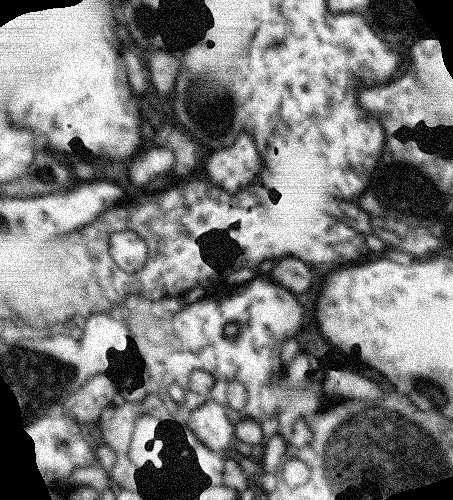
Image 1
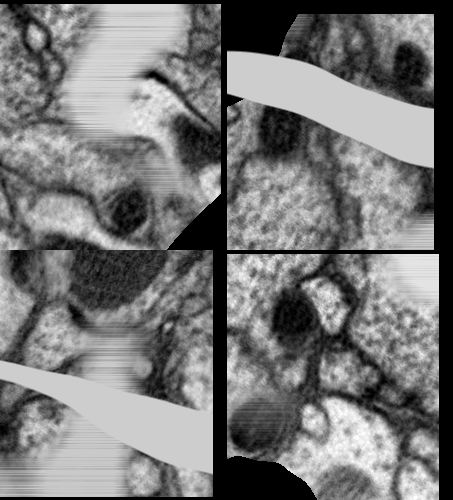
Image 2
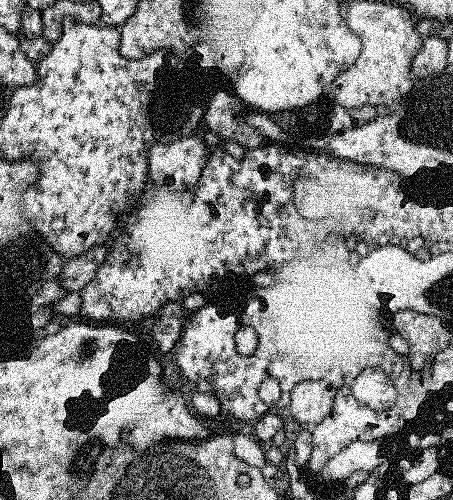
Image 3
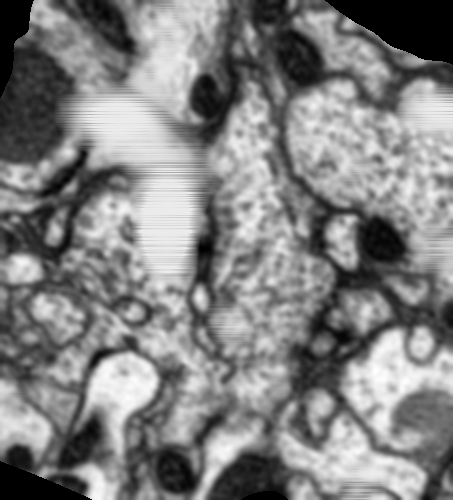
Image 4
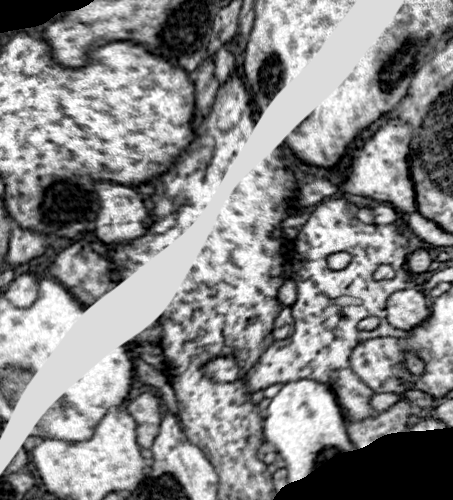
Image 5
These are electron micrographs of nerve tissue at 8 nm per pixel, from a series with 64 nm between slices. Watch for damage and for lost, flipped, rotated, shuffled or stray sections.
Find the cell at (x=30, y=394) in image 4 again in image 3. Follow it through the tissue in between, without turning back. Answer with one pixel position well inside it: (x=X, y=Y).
(x=427, y=335)

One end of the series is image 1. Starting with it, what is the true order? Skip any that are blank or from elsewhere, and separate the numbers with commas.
1, 3, 5, 2, 4

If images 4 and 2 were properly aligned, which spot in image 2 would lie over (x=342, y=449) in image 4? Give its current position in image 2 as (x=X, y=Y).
(x=425, y=490)

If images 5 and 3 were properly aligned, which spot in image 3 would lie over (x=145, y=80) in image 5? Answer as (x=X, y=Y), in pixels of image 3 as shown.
(x=54, y=220)

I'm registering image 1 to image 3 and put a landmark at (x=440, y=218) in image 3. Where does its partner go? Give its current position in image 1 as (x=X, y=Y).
(x=45, y=303)

